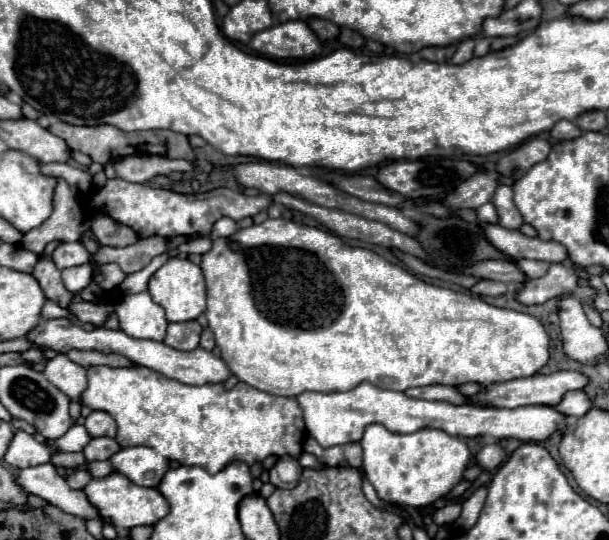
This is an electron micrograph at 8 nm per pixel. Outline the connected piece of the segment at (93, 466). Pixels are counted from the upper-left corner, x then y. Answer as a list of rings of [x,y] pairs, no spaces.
[[[109,460],[105,462],[89,462],[87,464],[87,472],[93,476],[93,478],[105,478],[107,474],[113,472],[113,466]]]

